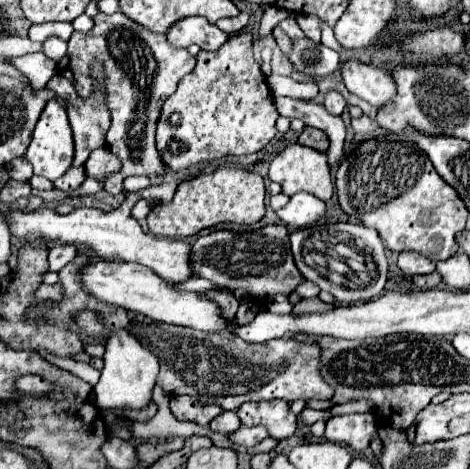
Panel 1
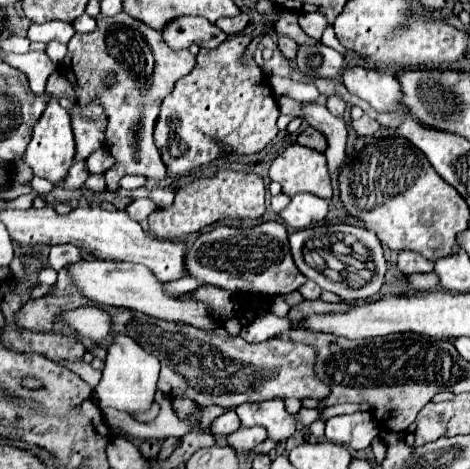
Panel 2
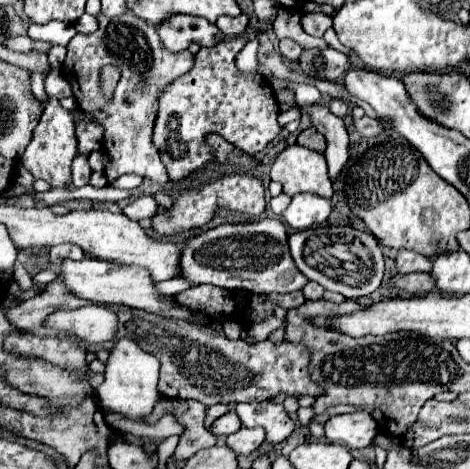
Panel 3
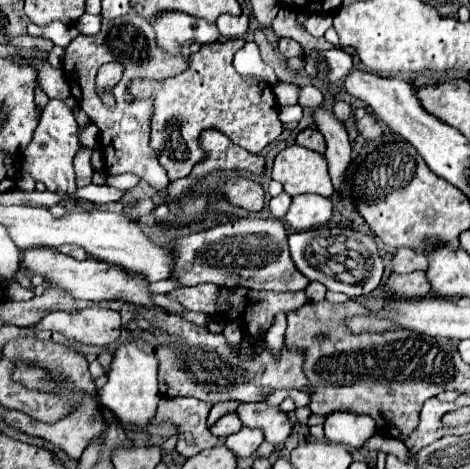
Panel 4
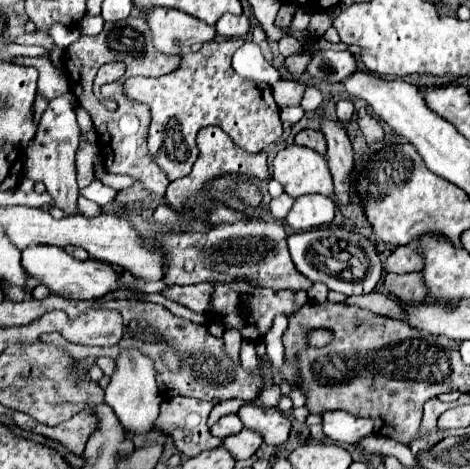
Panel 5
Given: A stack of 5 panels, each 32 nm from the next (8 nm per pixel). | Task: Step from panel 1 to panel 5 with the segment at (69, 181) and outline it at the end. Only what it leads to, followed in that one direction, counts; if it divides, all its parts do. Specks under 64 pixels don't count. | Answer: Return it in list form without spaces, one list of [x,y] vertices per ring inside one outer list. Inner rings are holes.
[[[82,140],[78,146],[78,152],[76,152],[76,174],[78,174],[80,188],[86,188],[94,180],[92,164],[94,164],[96,156],[98,156],[98,144]]]

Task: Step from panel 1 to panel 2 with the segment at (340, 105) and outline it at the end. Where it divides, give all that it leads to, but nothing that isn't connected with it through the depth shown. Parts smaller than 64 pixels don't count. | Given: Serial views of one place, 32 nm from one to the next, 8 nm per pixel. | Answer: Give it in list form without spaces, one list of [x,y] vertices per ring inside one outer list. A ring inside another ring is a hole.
[[[330,96],[328,102],[326,102],[328,110],[334,114],[334,116],[342,116],[344,110],[346,110],[346,102],[340,98],[340,96]]]

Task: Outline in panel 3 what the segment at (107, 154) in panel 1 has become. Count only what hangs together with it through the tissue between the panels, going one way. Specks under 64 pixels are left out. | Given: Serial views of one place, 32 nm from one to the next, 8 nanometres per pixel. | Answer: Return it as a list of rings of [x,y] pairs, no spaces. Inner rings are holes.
[[[96,150],[96,152],[92,152],[90,154],[90,168],[94,170],[94,172],[102,172],[104,168],[106,168],[106,164],[108,164],[108,158],[106,158],[106,154],[104,152],[100,152],[100,150]]]

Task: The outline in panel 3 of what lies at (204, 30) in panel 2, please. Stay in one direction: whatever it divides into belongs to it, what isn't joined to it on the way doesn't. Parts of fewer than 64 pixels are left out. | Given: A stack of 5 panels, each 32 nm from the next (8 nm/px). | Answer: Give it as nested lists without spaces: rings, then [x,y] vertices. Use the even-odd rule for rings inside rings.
[[[170,16],[170,20],[156,26],[156,32],[164,48],[170,52],[188,50],[192,42],[200,46],[214,46],[224,38],[212,22],[196,16]]]

